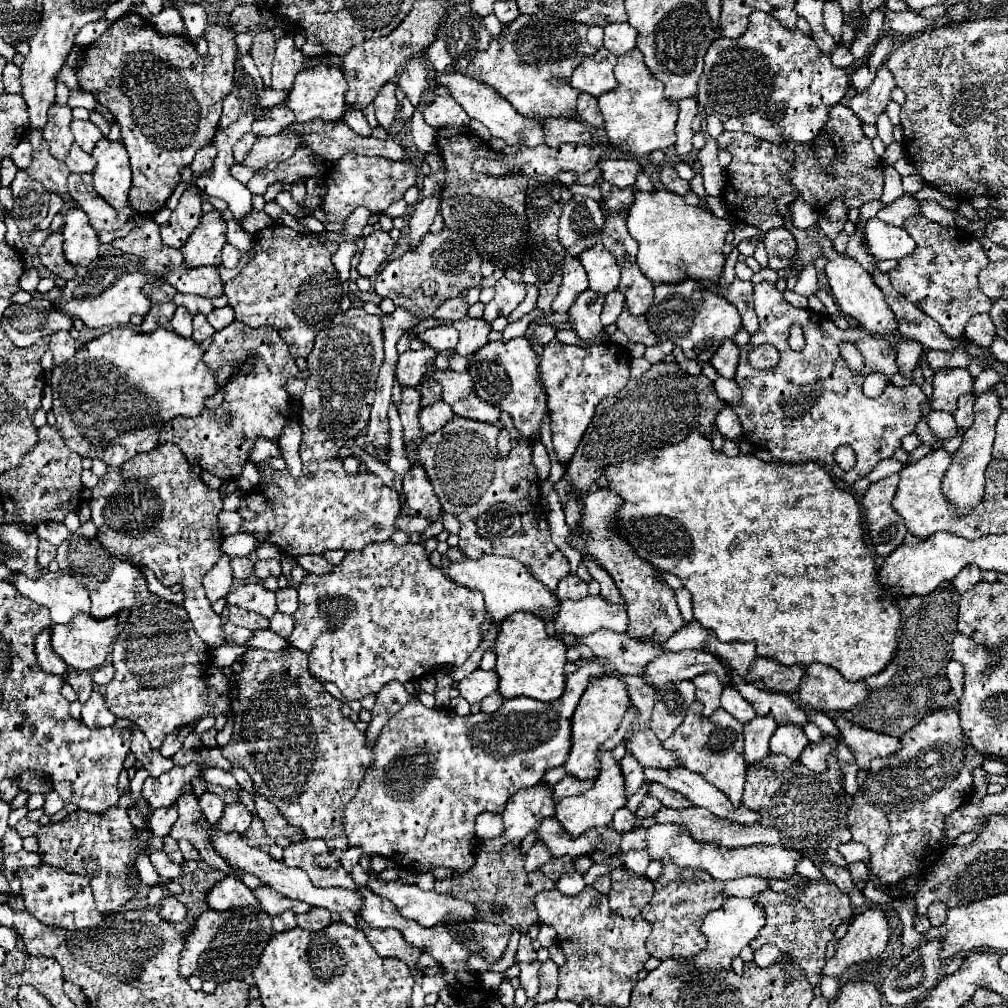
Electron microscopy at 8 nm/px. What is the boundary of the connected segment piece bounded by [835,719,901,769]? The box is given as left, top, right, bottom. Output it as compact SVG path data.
M835 719L835 725L839 729L839 739L851 749L859 769L869 769L869 763L875 757L885 757L901 749L897 737L867 731L855 723L849 723L847 719Z

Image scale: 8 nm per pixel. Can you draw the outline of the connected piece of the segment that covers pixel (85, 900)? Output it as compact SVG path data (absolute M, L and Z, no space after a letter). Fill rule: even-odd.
M41 863L37 867L19 869L17 875L21 877L23 903L25 903L27 911L41 923L51 925L51 927L61 927L61 929L73 929L73 931L85 929L85 927L95 927L101 923L103 915L95 907L87 877L67 873L63 869L55 869L47 863Z

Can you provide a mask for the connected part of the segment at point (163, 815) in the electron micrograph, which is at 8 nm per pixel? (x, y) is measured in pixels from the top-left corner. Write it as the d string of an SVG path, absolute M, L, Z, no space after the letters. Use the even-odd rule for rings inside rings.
M171 805L171 807L161 807L157 811L153 811L153 815L149 817L149 829L159 835L159 837L165 837L169 835L171 827L175 825L177 821L177 807Z

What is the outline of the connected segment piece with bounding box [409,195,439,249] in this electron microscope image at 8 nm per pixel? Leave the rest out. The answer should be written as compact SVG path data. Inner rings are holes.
M439 195L421 199L421 201L415 205L415 211L413 211L411 219L409 219L411 249L415 249L415 247L421 243L421 237L425 237L425 233L429 233L429 227L431 227L431 223L433 223L437 211L439 211Z

